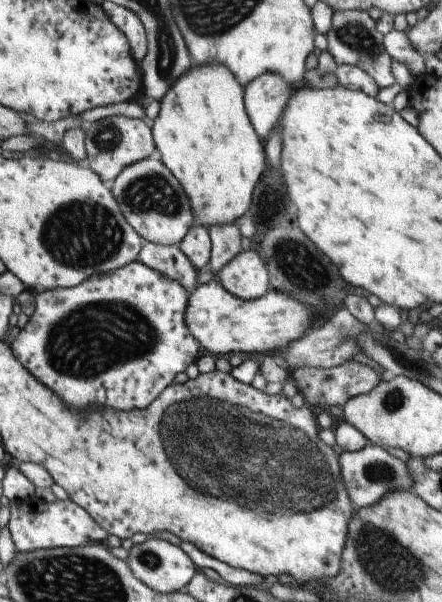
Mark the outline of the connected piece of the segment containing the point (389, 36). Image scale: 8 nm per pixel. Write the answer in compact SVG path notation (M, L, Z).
M392 29L383 34L382 47L391 59L402 63L412 76L425 72L424 59L420 53L414 51L414 47L410 45L405 32Z

